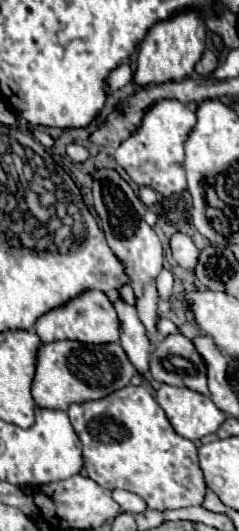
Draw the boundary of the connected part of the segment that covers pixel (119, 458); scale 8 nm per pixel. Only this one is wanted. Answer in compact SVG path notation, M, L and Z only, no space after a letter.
M128 385L124 389L114 391L112 395L104 397L104 399L70 405L68 415L74 425L74 431L78 433L78 437L84 443L86 473L98 485L102 485L110 491L112 489L132 491L146 501L148 509L154 509L154 511L202 505L202 501L206 497L206 483L204 483L204 473L198 465L196 445L192 441L180 437L178 433L174 433L162 407L156 403L156 399L152 397L152 393L146 387Z

